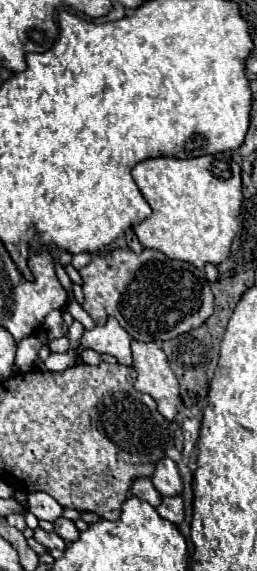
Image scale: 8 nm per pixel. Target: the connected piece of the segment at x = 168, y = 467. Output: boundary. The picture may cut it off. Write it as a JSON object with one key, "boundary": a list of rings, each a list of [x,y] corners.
{"boundary":[[[163,458],[159,460],[159,464],[155,466],[155,474],[151,478],[155,490],[161,496],[179,496],[183,490],[181,484],[181,476],[179,476],[179,468],[171,458]]]}

